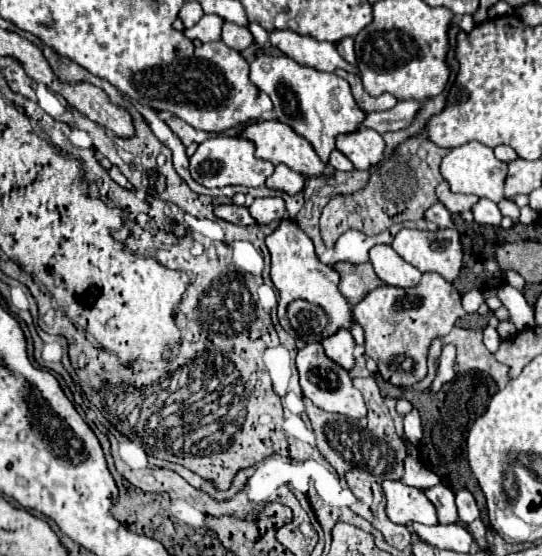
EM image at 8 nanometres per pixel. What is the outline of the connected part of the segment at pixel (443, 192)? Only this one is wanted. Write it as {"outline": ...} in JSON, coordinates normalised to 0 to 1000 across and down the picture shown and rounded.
{"outline":[[[814,327],[806,338],[803,338],[803,349],[806,349],[806,360],[832,381],[832,385],[847,385],[847,381],[858,381],[858,378],[869,378],[869,371],[880,363],[880,353],[873,349],[836,349],[825,335],[825,327]]]}

